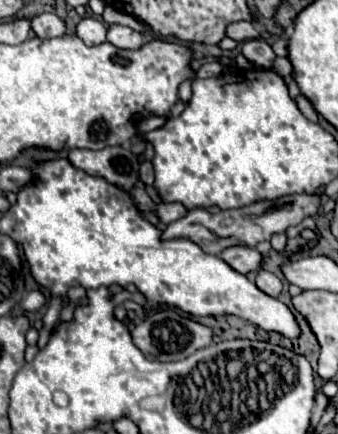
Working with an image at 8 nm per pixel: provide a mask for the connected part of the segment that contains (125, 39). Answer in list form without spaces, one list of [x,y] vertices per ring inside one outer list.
[[[112,24],[108,28],[108,36],[106,40],[110,44],[114,44],[116,48],[124,48],[124,50],[138,50],[142,48],[144,40],[142,40],[142,34],[128,28],[128,26],[120,26],[120,24]]]

